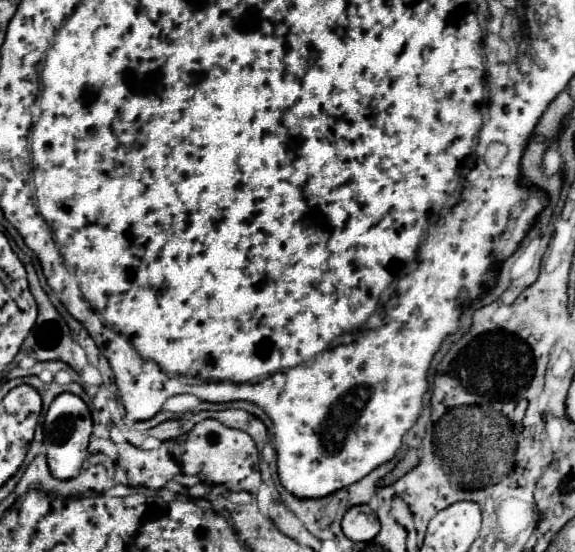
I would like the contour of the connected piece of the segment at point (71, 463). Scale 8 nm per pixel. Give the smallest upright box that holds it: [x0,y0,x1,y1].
[43,393,93,479]

